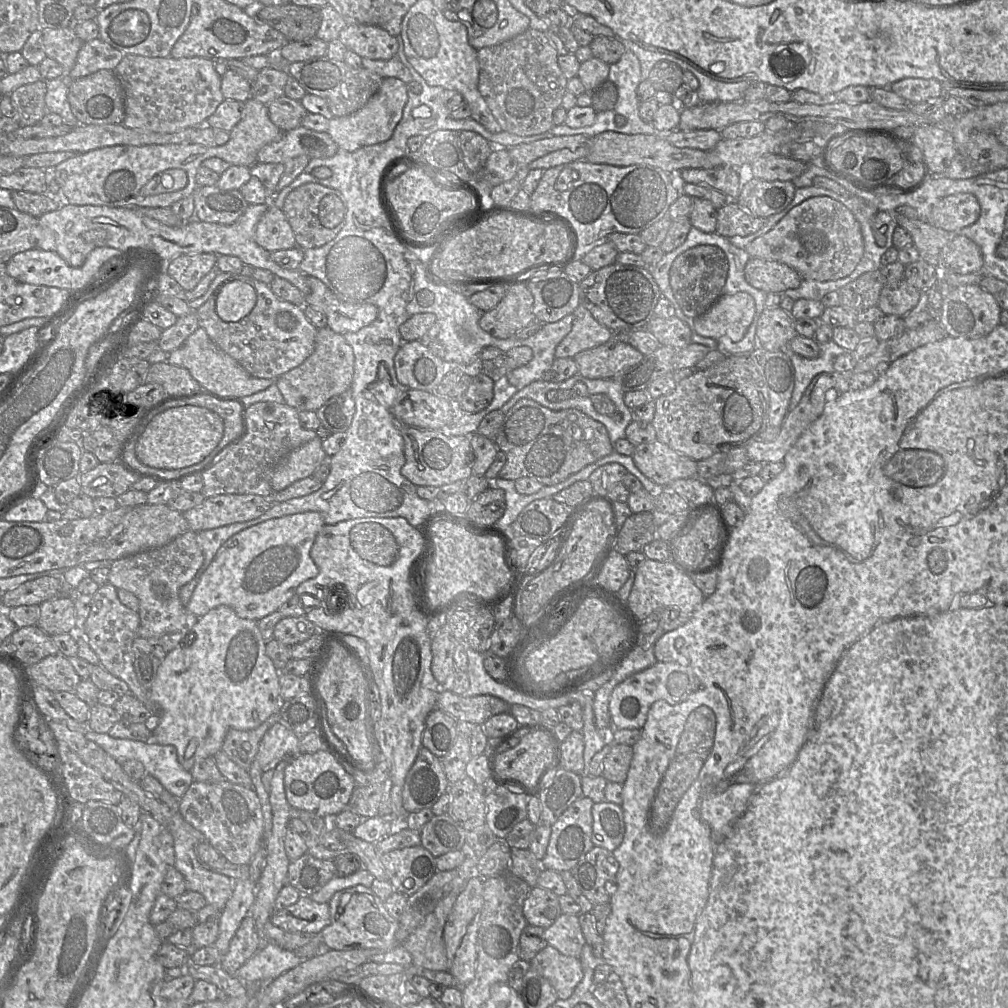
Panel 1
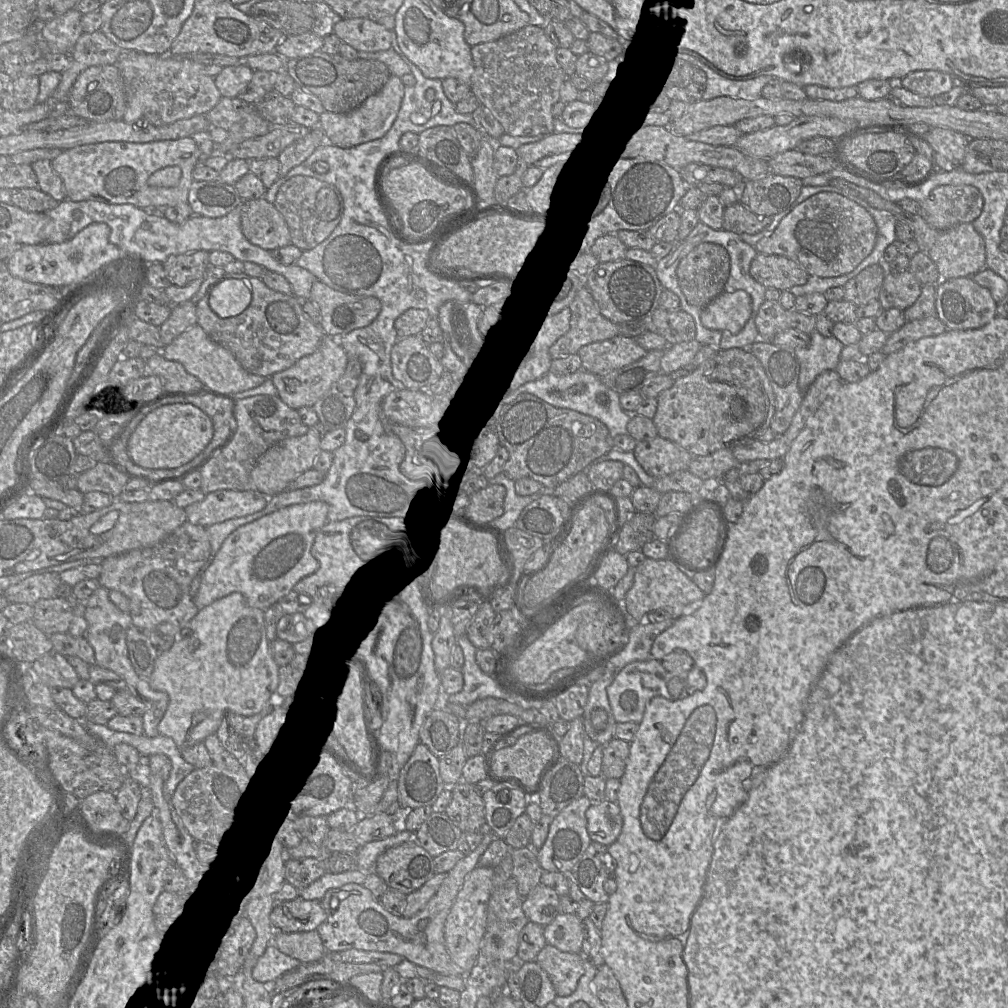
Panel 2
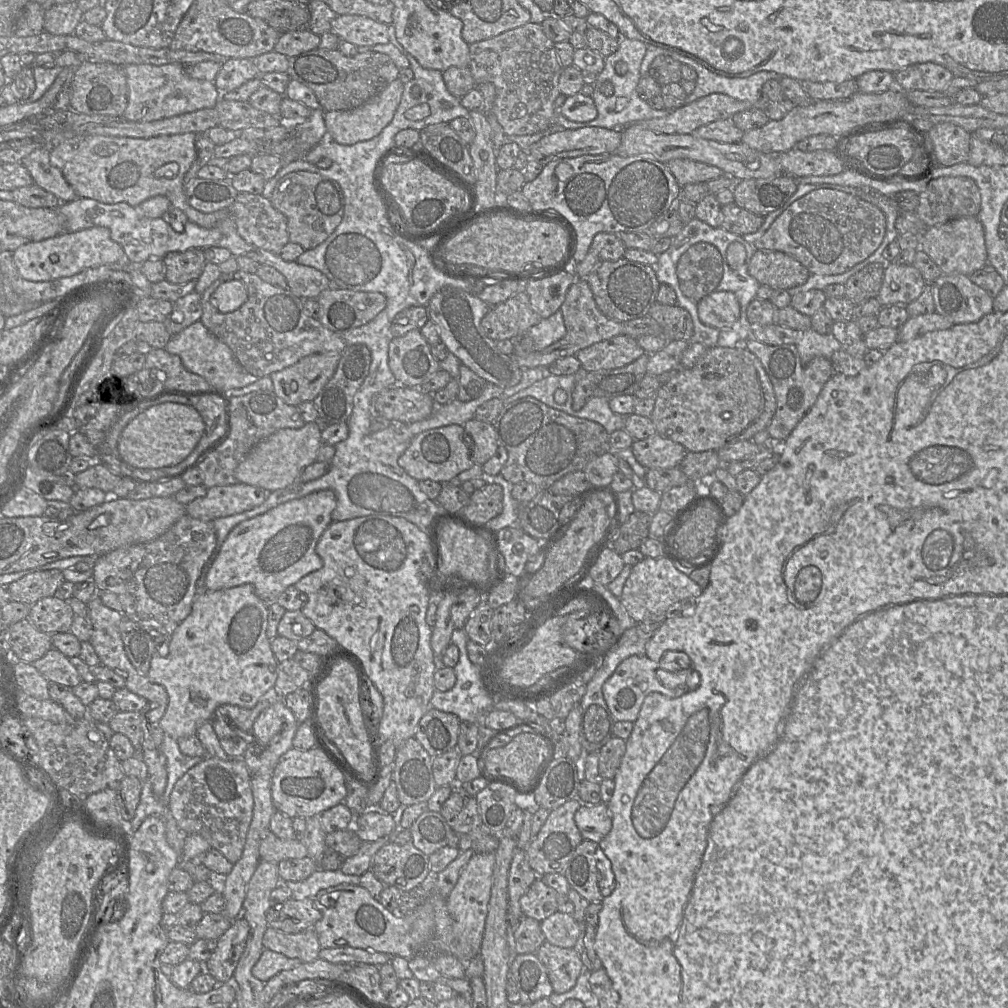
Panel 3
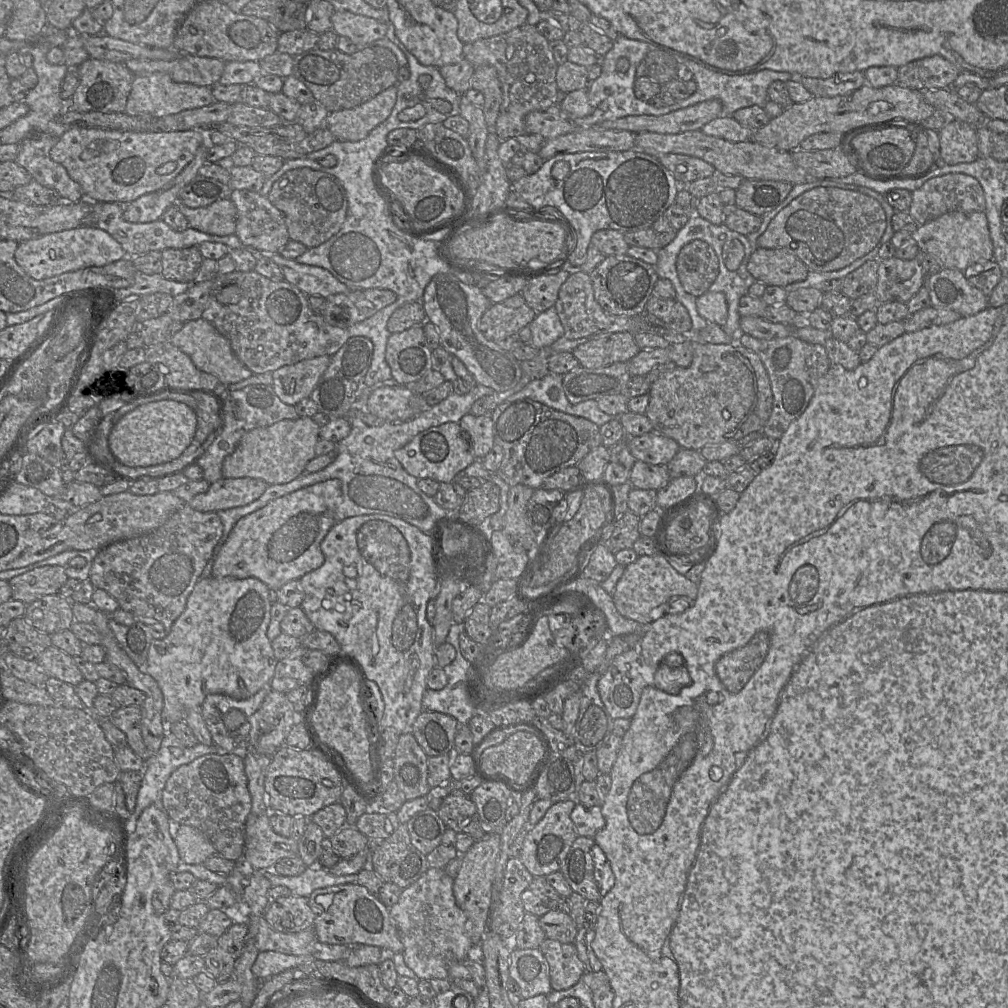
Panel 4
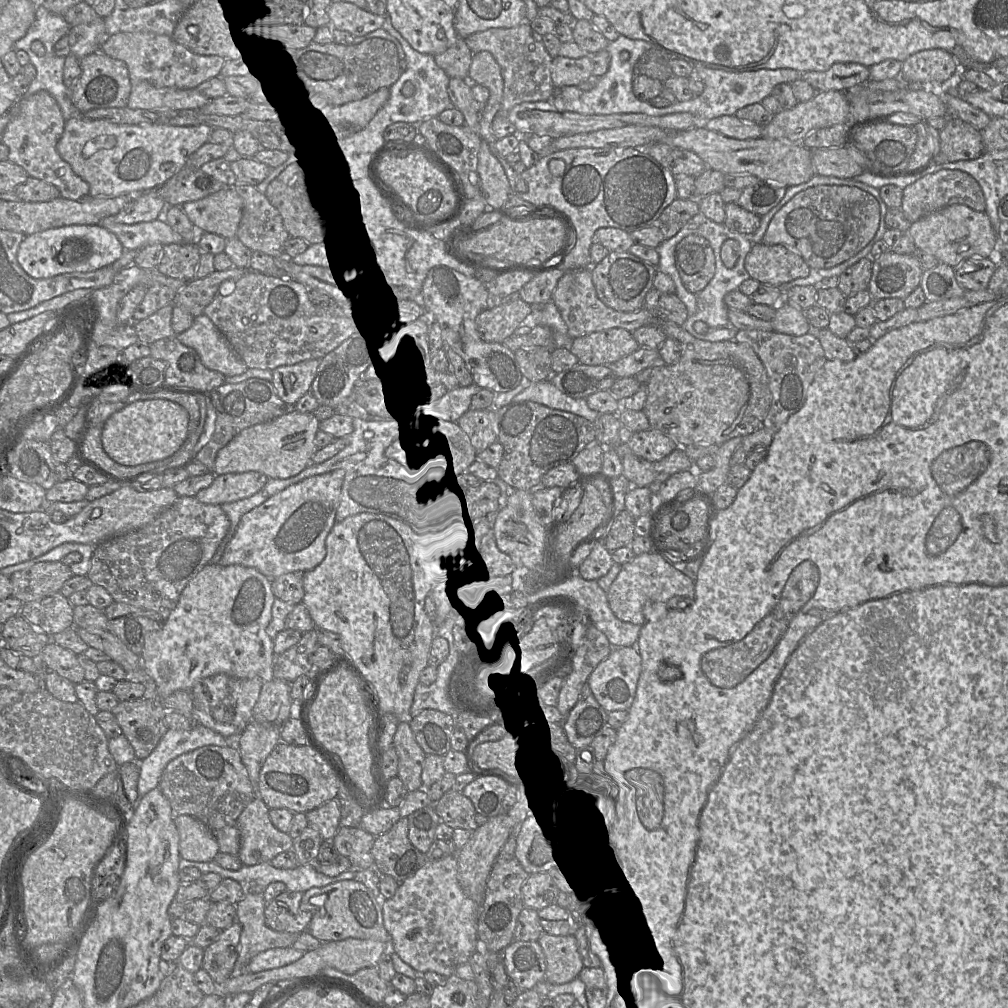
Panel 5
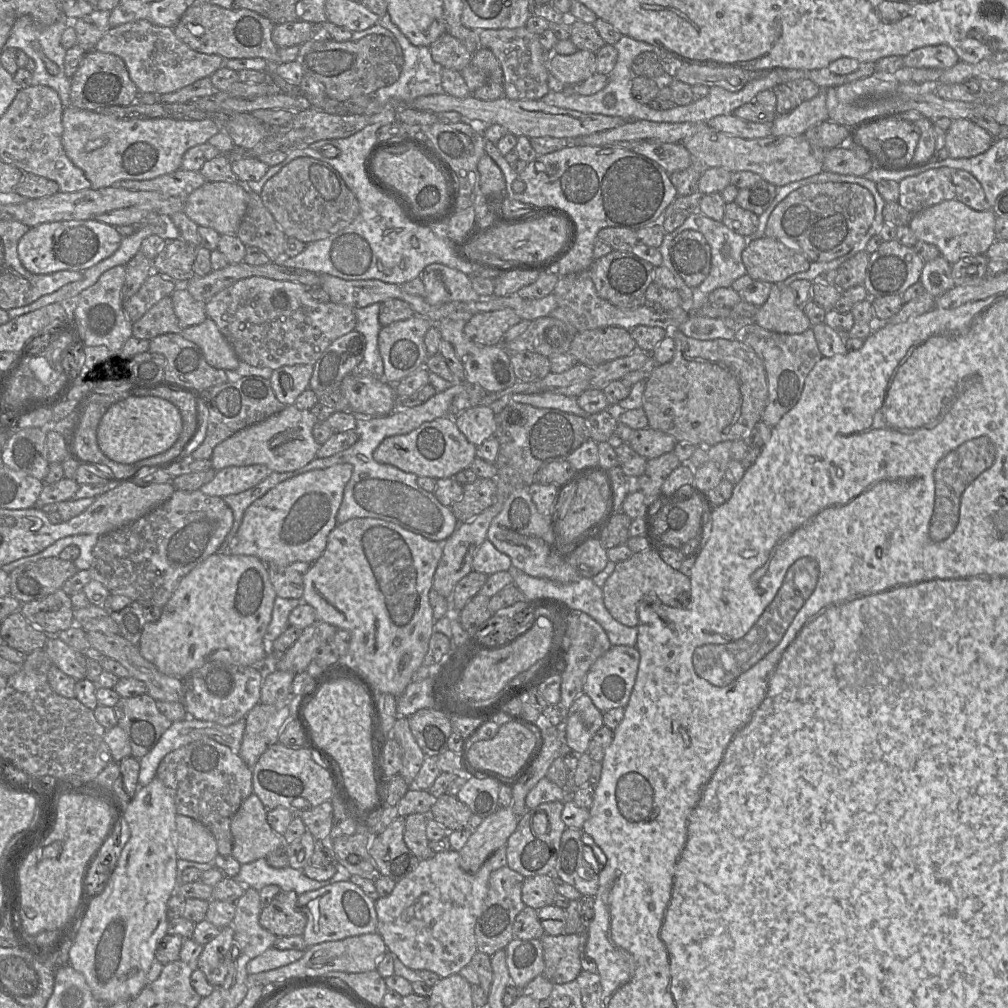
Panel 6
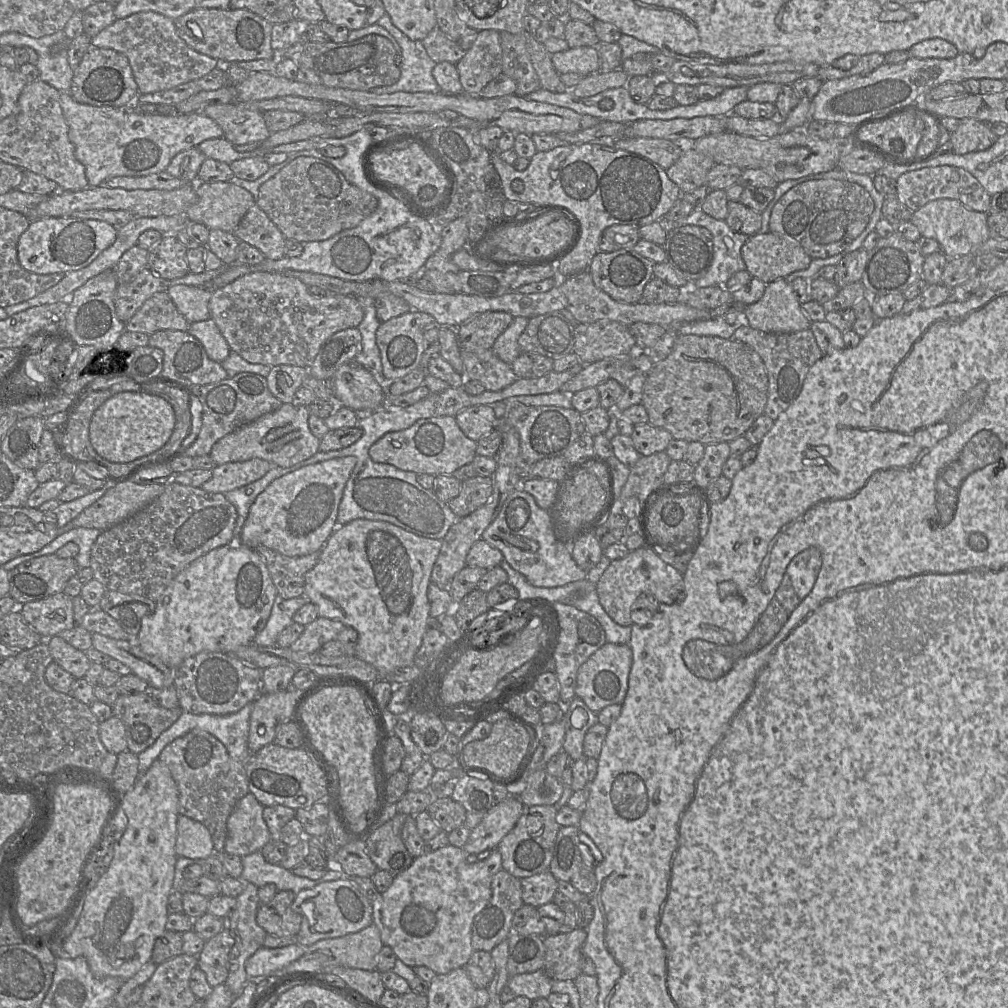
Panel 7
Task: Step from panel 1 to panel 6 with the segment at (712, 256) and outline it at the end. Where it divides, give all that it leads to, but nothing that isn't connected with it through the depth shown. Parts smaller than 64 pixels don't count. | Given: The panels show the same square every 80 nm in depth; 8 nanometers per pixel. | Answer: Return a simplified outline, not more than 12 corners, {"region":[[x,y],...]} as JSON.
{"region":[[685,230],[670,247],[673,271],[694,289],[709,275],[711,247]]}

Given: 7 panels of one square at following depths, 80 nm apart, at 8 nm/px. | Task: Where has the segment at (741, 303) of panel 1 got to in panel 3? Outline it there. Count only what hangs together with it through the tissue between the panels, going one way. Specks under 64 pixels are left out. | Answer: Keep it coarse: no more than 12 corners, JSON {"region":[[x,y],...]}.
{"region":[[714,291],[697,303],[700,321],[722,329],[740,315],[734,293]]}

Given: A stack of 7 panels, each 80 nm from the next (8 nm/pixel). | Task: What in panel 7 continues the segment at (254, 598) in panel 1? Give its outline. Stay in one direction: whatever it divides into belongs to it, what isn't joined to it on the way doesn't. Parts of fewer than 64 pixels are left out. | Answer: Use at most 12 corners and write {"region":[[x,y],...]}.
{"region":[[354,456],[273,480],[235,542],[289,557],[337,527]]}

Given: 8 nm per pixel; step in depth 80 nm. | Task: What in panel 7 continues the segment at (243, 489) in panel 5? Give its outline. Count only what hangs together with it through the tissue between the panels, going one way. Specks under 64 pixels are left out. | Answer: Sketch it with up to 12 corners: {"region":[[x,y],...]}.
{"region":[[261,458],[216,465],[201,487],[226,493],[274,466]]}

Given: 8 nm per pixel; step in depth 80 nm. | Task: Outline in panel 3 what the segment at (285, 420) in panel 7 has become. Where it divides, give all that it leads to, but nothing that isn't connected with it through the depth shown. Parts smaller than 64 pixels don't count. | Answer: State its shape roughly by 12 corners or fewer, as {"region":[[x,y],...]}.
{"region":[[315,422],[278,430],[238,465],[239,483],[268,492],[317,461]]}

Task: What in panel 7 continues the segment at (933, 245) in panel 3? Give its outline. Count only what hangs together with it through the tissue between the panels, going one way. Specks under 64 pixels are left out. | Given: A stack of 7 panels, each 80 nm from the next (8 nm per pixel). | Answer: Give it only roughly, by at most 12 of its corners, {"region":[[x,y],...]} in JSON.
{"region":[[937,199],[911,222],[948,259],[989,238],[988,213]]}

